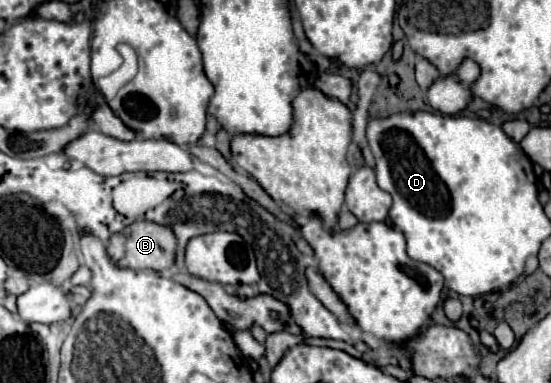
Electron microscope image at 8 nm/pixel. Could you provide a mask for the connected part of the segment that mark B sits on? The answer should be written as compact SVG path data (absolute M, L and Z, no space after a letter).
M133 222L125 230L109 238L107 256L119 268L161 272L165 268L171 268L171 264L175 262L175 246L177 246L177 240L173 238L171 230L165 230L165 226L157 226L155 222Z

